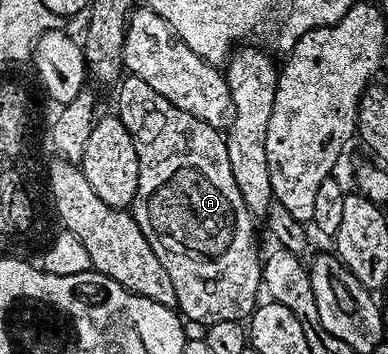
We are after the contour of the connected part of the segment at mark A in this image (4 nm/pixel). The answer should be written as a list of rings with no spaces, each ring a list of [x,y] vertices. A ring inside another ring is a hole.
[[[125,77],[119,83],[119,90],[118,116],[126,124],[126,132],[130,132],[138,152],[138,192],[130,213],[138,228],[142,228],[142,236],[150,240],[154,256],[158,256],[162,268],[170,275],[179,313],[189,323],[201,322],[204,328],[218,324],[218,320],[244,322],[256,309],[262,294],[262,250],[260,254],[256,247],[254,215],[246,208],[246,200],[242,200],[242,192],[238,192],[234,180],[234,168],[230,168],[225,135],[217,127],[206,124],[206,120],[174,108],[146,80]]]

